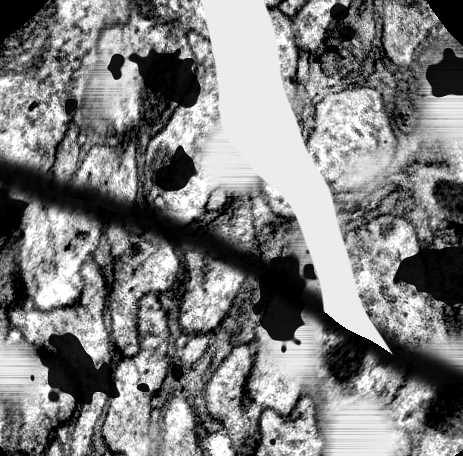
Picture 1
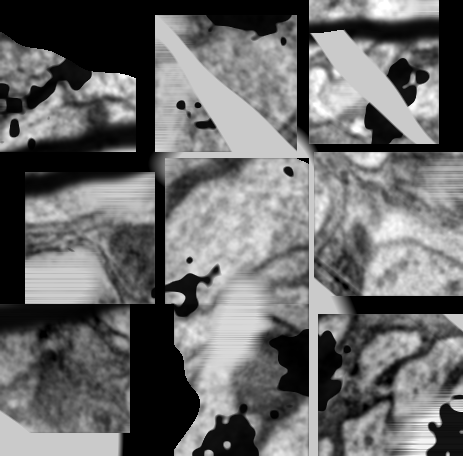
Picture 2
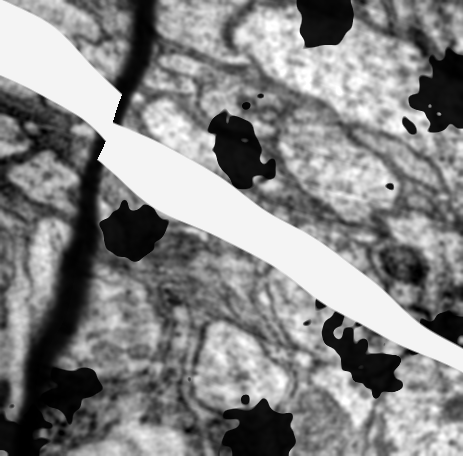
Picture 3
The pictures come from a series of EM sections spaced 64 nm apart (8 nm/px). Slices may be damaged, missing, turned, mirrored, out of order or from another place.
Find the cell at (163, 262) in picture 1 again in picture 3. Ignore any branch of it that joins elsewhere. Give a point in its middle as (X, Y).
(233, 105)

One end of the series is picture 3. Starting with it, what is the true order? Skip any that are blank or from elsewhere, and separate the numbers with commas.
3, 2, 1

